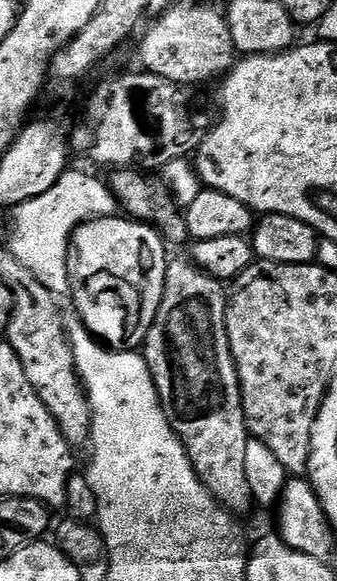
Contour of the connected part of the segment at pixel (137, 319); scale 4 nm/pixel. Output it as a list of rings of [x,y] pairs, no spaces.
[[[115,214],[105,216],[99,220],[89,220],[87,224],[81,224],[70,236],[70,249],[66,254],[66,270],[70,275],[70,285],[68,287],[68,296],[74,299],[74,308],[80,317],[90,335],[97,338],[103,345],[109,346],[114,350],[138,350],[145,345],[148,330],[152,330],[152,326],[156,322],[156,314],[160,310],[160,302],[164,298],[164,282],[166,281],[166,265],[168,263],[168,255],[166,256],[166,244],[162,241],[163,233],[159,231],[153,224],[148,224],[133,218],[123,218],[121,215]]]

